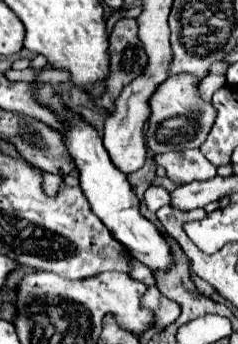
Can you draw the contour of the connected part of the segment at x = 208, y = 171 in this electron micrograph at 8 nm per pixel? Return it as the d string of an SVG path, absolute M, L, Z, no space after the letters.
M199 149L155 155L155 165L165 167L167 177L179 185L191 181L209 181L217 175L215 165L211 165Z

